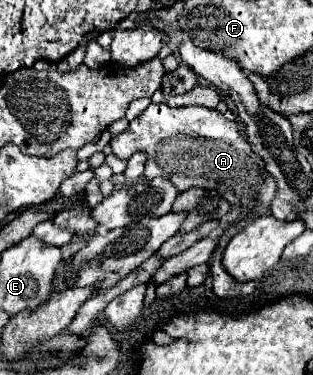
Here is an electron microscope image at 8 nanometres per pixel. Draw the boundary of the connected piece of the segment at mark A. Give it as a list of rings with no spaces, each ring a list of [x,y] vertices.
[[[149,104],[147,110],[129,122],[129,128],[111,140],[113,154],[129,160],[135,152],[145,152],[145,180],[157,176],[173,182],[177,192],[189,188],[219,190],[231,206],[239,206],[247,216],[269,216],[277,182],[265,170],[265,162],[251,150],[245,132],[237,122],[227,120],[217,110],[207,108],[171,108],[167,104]]]

